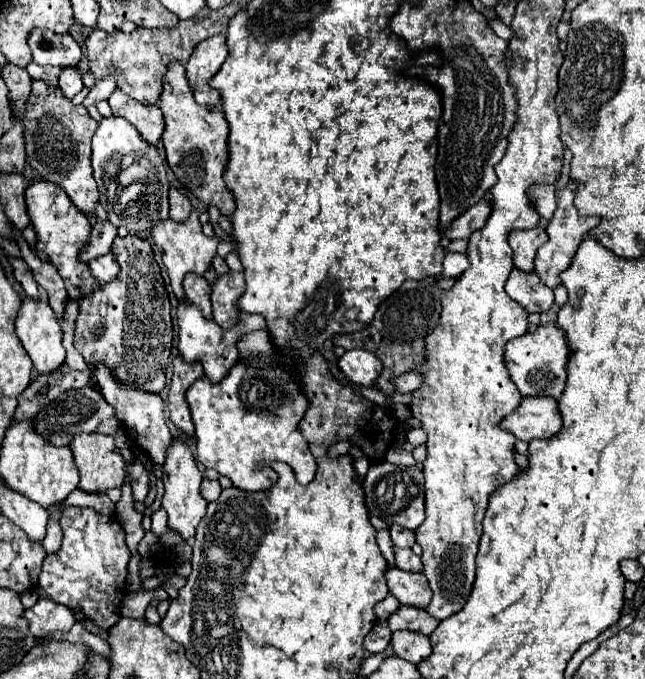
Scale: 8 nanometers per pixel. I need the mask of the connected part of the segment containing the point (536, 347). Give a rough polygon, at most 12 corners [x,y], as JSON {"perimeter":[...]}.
{"perimeter":[[556,324],[506,344],[504,364],[522,396],[564,390],[568,346]]}

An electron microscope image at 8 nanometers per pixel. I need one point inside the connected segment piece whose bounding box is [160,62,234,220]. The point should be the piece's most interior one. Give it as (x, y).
(194, 136)

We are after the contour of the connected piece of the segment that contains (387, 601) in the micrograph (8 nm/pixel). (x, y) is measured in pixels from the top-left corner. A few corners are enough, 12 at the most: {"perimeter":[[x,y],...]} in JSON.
{"perimeter":[[388,594],[376,604],[378,620],[388,620],[400,606],[394,596]]}

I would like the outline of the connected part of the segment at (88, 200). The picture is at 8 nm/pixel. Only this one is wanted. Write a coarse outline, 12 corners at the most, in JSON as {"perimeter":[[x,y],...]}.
{"perimeter":[[34,80],[26,160],[82,210],[98,124],[60,88]]}

